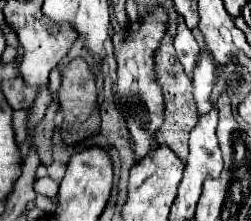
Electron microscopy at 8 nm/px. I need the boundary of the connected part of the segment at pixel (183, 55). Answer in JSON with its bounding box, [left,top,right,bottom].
[174,16,200,74]

